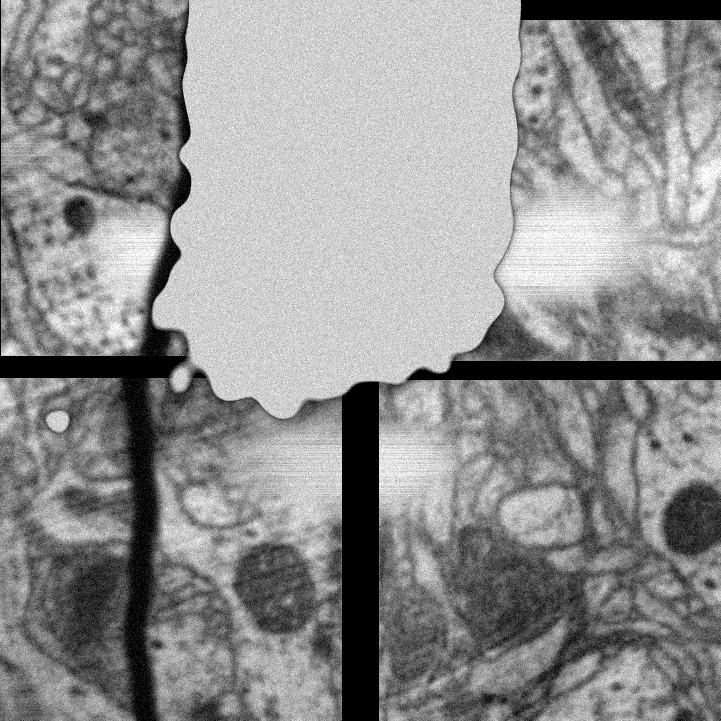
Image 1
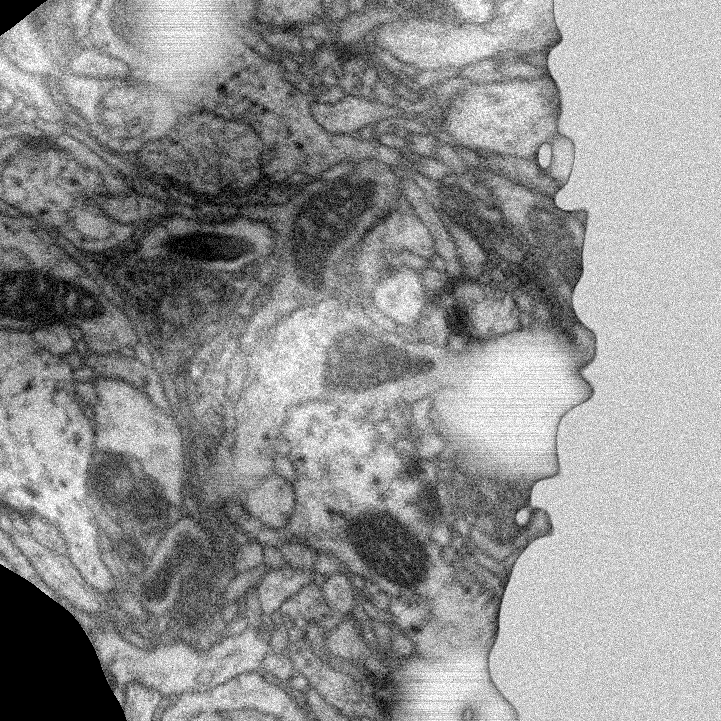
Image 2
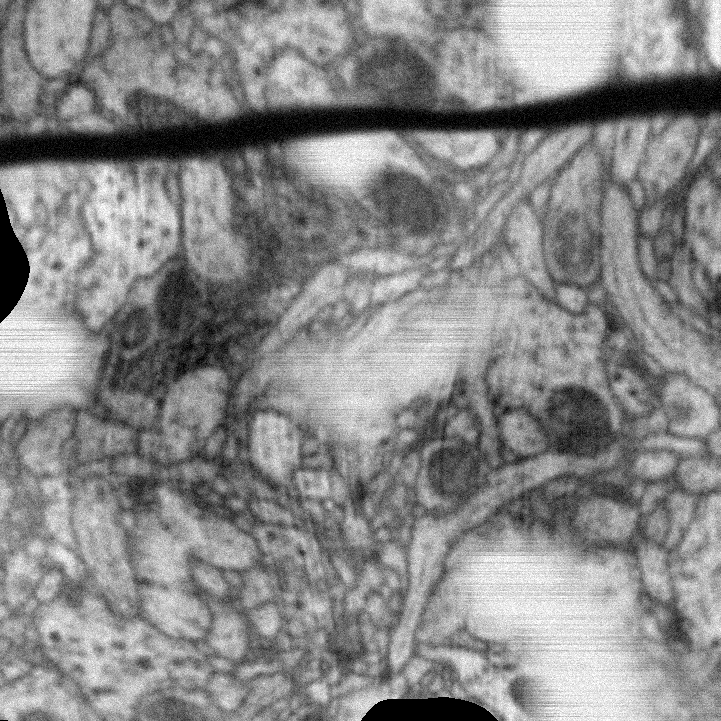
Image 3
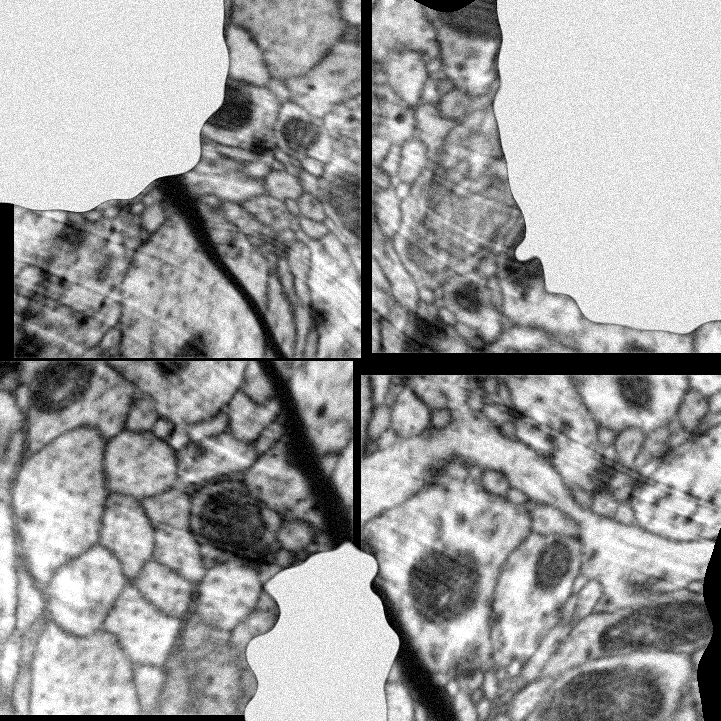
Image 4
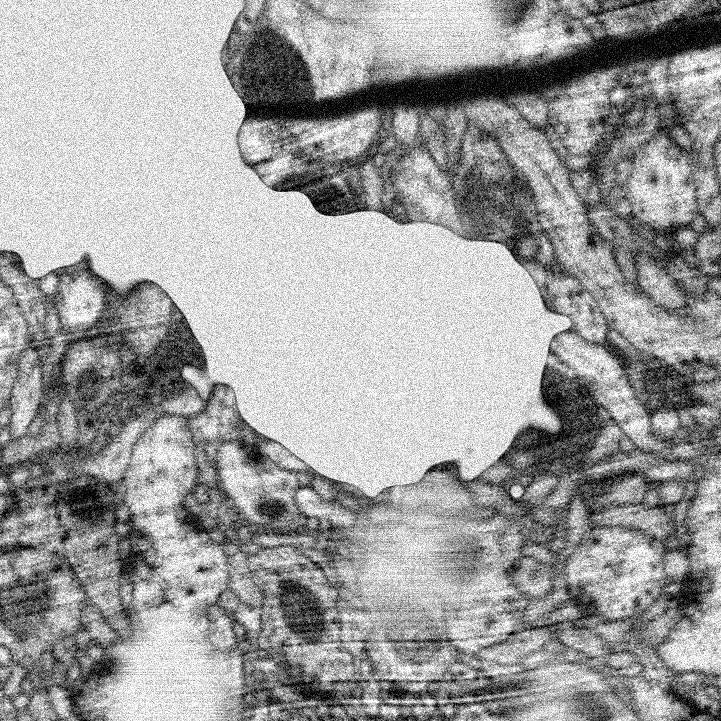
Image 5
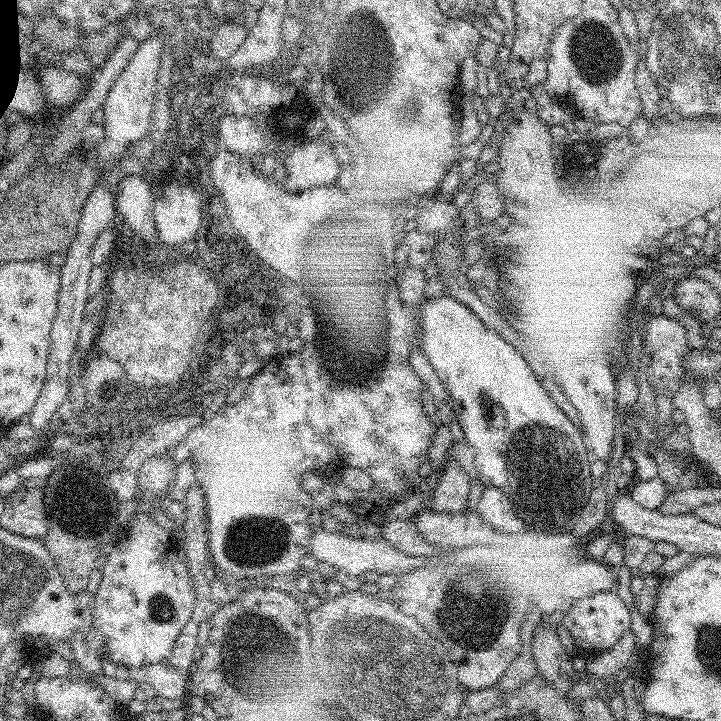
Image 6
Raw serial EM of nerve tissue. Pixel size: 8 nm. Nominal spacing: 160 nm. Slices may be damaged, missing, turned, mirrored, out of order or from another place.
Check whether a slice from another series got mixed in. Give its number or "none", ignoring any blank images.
4

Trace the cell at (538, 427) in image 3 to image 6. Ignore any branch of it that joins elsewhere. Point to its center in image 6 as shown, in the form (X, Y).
(494, 507)

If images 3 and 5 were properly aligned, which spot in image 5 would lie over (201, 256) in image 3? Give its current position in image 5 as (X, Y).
(134, 302)

